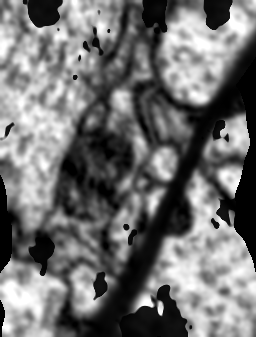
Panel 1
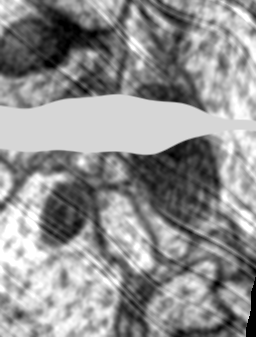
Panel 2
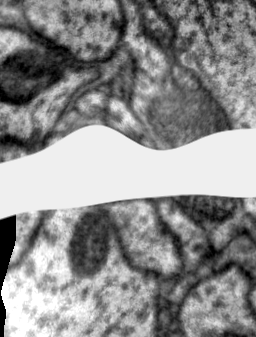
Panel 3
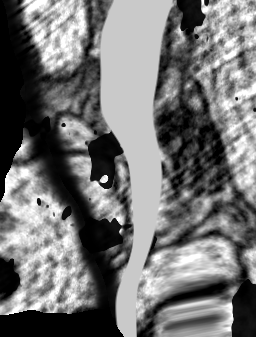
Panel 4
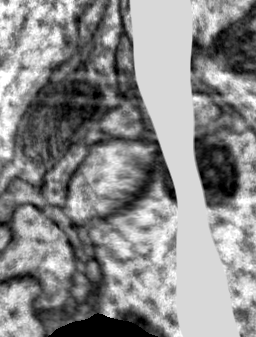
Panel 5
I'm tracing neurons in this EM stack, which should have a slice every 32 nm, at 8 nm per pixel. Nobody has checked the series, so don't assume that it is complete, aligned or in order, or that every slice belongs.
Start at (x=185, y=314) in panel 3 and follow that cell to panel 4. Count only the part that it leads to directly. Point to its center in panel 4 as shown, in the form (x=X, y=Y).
(x=166, y=270)

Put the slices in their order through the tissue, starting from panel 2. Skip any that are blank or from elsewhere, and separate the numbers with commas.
2, 5, 3, 1, 4

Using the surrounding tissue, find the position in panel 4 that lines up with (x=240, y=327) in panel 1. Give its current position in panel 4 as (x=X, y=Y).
(x=32, y=272)

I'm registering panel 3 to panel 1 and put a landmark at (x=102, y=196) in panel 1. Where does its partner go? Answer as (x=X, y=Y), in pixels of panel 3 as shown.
(x=196, y=200)

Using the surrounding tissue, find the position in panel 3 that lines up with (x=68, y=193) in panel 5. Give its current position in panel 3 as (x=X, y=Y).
(x=181, y=249)

